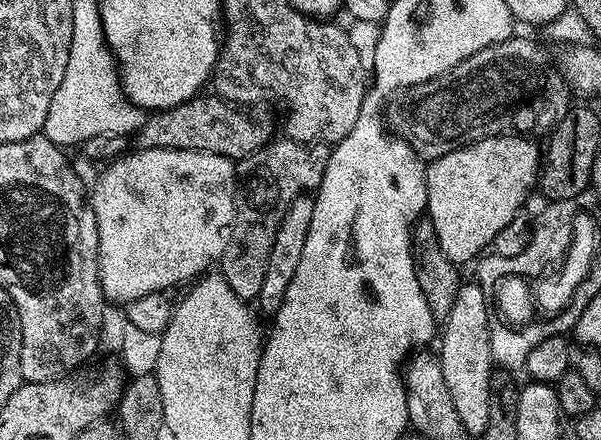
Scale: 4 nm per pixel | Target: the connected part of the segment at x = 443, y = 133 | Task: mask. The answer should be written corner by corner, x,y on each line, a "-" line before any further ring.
511,38
504,42
496,42
476,54
472,54
464,62
460,62
452,70
442,76
417,84
415,88
407,88
397,97
398,105
394,113
389,113
388,124
395,133
407,140
418,156
429,162
439,160
457,148
466,148
477,140
485,140
488,136
505,136
514,134
527,138
545,137
553,132
554,127
564,118
566,111
572,107
572,93
566,79
559,72
557,63
546,57
546,52
534,40
518,40

